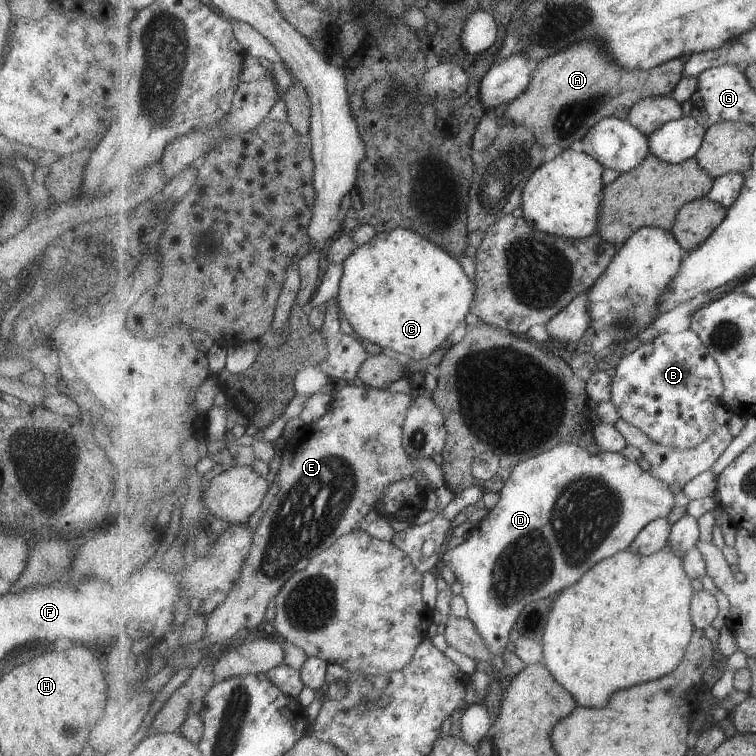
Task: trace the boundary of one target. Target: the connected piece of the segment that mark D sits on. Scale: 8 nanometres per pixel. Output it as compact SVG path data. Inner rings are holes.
M571 443L559 444L559 446L549 450L549 452L543 452L539 456L521 462L513 470L513 474L509 478L507 485L498 495L499 500L496 506L477 525L471 537L460 546L445 553L442 556L441 562L442 566L447 566L447 568L451 568L455 572L458 582L462 584L461 594L466 599L468 605L468 619L475 624L475 627L479 630L479 634L487 640L489 648L493 650L497 669L505 666L505 658L503 656L505 656L505 650L509 646L509 634L516 627L517 620L521 616L521 610L527 604L548 598L551 594L558 594L565 591L567 588L575 585L575 582L579 582L589 570L596 567L598 563L601 563L601 560L617 555L617 552L628 550L629 546L637 539L637 536L644 531L647 524L653 523L653 520L657 518L665 518L665 516L671 514L671 510L675 508L675 500L677 500L675 493L669 490L669 486L665 482L657 480L650 471L645 472L636 461L628 460L623 454L602 451L595 456L595 454L589 454L587 450L583 450L581 446Z

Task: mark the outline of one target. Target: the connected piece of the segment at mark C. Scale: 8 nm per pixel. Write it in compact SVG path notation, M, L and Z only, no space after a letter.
M407 228L379 232L371 242L359 247L345 260L343 272L339 308L357 336L381 348L405 354L410 361L431 356L453 332L466 327L465 318L471 313L476 299L476 282L469 280L460 260L429 238Z

